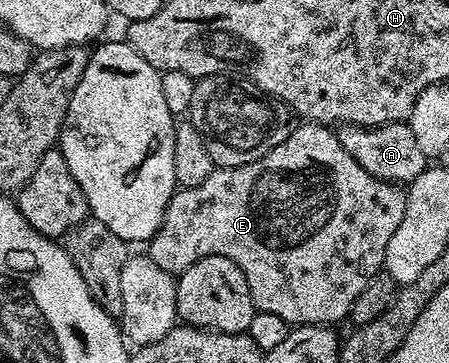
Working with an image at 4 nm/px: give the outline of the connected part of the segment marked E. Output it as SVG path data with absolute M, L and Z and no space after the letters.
M300 122L293 127L290 138L286 138L286 142L278 142L278 146L274 146L274 150L270 150L262 158L233 168L216 168L210 174L210 178L206 178L206 182L173 192L164 211L164 220L160 223L160 229L153 234L151 240L147 241L146 255L157 266L162 266L162 270L173 274L185 272L194 262L207 256L230 258L230 262L234 262L234 266L242 270L246 278L246 286L250 286L250 298L258 312L278 314L278 318L282 318L290 326L298 324L336 326L339 325L339 320L347 321L351 317L352 307L358 294L362 294L362 290L366 290L366 286L370 286L372 279L383 269L386 246L390 243L394 230L398 230L398 222L402 222L402 214L406 214L407 197L408 193L401 185L387 184L384 180L374 178L374 174L362 170L362 166L358 166L358 162L354 162L354 158L346 154L346 146L338 142L335 131L331 127L315 122Z

